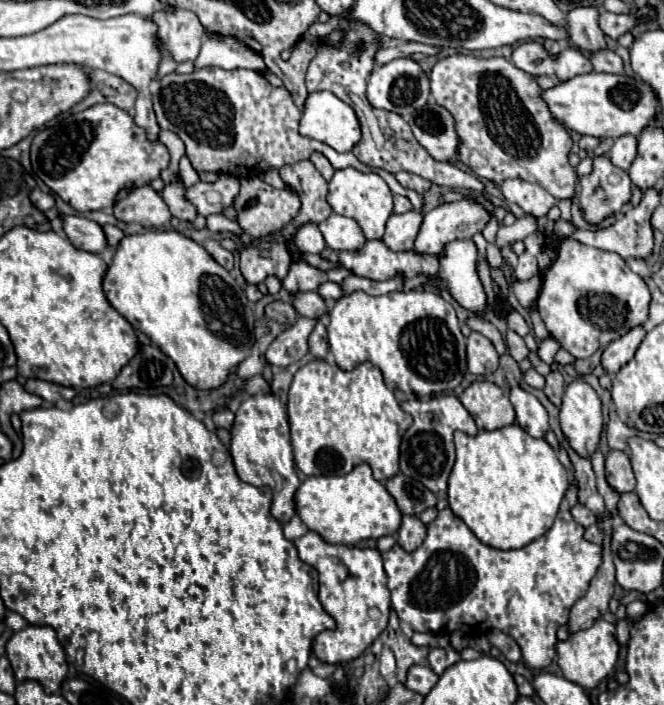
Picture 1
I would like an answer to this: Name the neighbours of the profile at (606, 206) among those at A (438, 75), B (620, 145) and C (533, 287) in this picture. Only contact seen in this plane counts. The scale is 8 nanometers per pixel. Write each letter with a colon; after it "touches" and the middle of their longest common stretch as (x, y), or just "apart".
A: touches (576, 187)
B: touches (614, 164)
C: apart

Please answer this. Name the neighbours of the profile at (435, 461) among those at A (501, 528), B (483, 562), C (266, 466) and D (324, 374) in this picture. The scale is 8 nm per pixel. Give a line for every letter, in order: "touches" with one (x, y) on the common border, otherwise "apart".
A: touches (455, 453)
B: apart
C: apart
D: touches (404, 432)

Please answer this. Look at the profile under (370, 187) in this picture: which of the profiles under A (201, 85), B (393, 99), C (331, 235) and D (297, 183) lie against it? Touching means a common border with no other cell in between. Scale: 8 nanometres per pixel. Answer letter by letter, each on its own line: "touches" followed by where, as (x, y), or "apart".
A: touches (369, 172)
B: apart
C: touches (355, 220)
D: touches (326, 198)

